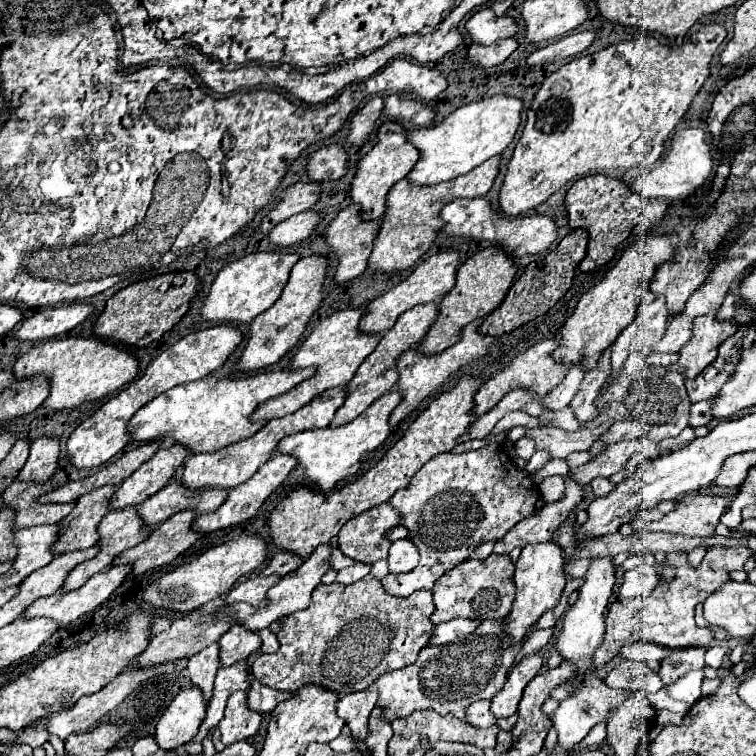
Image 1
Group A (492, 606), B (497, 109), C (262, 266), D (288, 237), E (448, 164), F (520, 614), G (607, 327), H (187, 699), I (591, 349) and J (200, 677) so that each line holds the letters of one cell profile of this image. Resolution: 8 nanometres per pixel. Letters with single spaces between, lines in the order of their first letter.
A
B E
C
D
F
G I
H
J

